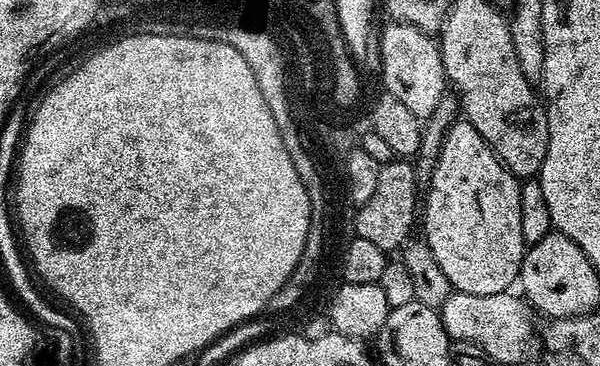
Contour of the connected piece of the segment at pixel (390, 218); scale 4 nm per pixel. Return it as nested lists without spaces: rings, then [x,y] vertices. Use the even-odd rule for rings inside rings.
[[[397,159],[389,165],[380,166],[378,183],[374,186],[374,195],[366,199],[364,205],[355,210],[355,236],[367,239],[382,247],[387,254],[392,249],[399,250],[409,244],[412,224],[418,221],[418,201],[416,205],[416,171],[417,166],[408,159]]]

